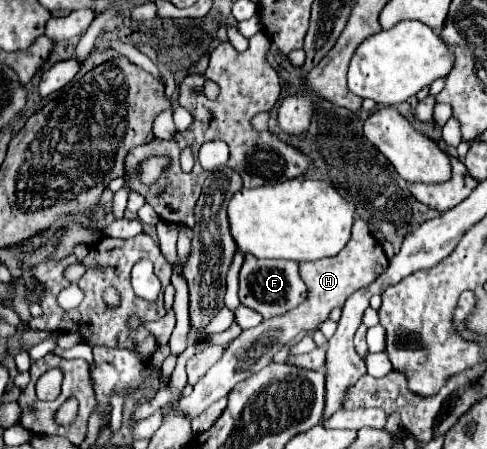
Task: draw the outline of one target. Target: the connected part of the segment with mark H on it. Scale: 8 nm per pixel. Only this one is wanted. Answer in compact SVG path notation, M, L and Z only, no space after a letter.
M358 218L352 226L350 244L346 244L342 252L338 252L332 258L300 264L300 278L304 280L308 288L306 300L300 306L288 310L286 314L274 316L270 320L262 320L260 326L244 330L236 340L232 340L224 356L194 384L192 394L178 402L178 410L188 416L198 416L200 412L204 412L212 402L226 396L242 378L262 370L272 358L272 354L278 352L288 340L292 340L300 330L316 330L328 318L330 310L334 310L336 306L342 306L352 292L376 280L386 268L388 268L388 258L380 242L372 236L368 222Z

